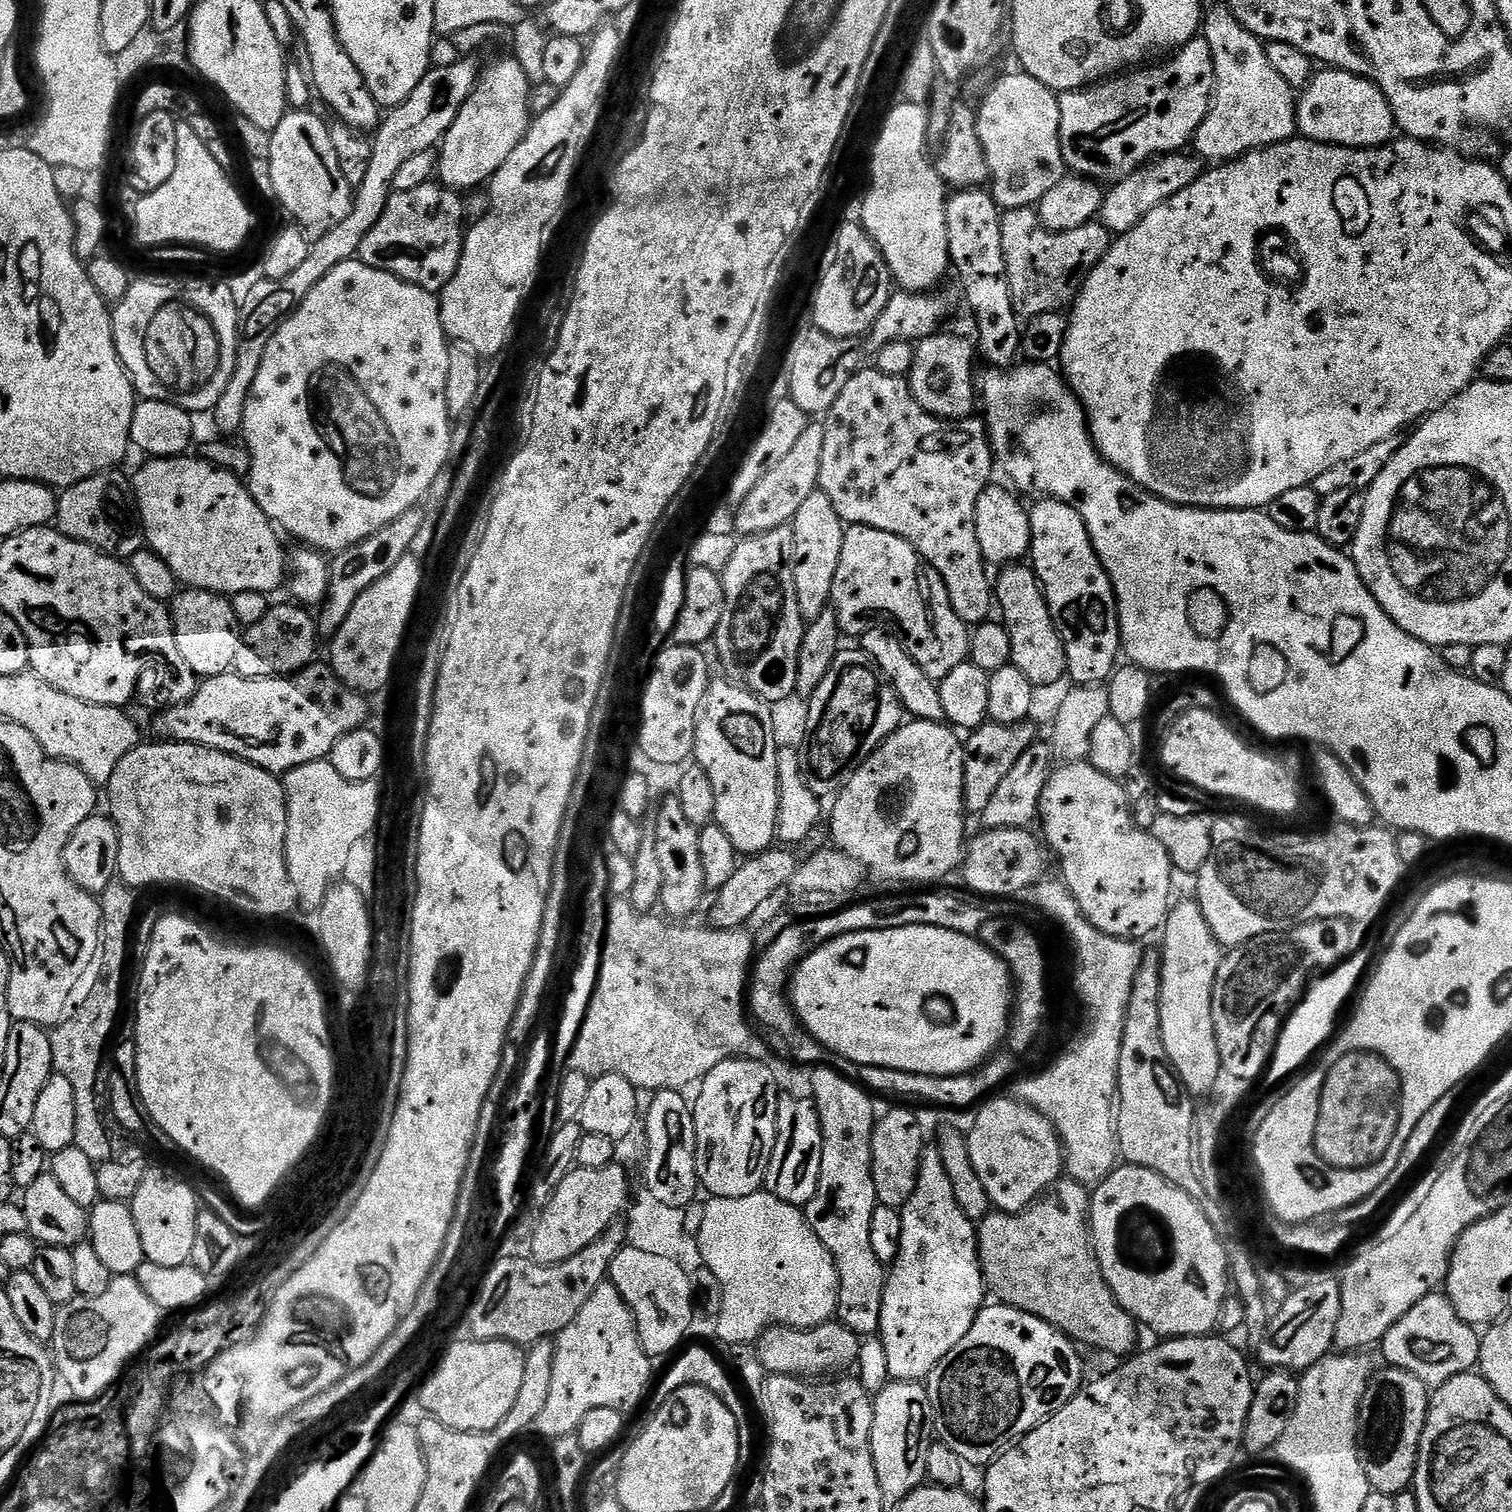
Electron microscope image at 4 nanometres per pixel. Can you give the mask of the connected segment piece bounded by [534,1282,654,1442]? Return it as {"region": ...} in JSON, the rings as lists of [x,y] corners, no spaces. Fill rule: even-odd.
{"region":[[[605,1282],[586,1298],[586,1306],[578,1310],[578,1318],[566,1326],[560,1335],[555,1337],[556,1353],[554,1354],[554,1374],[550,1378],[550,1395],[546,1398],[546,1407],[542,1414],[538,1414],[534,1428],[545,1436],[548,1442],[553,1442],[563,1435],[579,1433],[582,1418],[590,1414],[590,1410],[618,1410],[625,1414],[631,1413],[631,1408],[636,1408],[644,1400],[644,1395],[649,1395],[652,1380],[653,1361],[644,1352],[639,1342],[636,1329],[635,1316],[630,1306],[623,1300],[612,1283]]]}

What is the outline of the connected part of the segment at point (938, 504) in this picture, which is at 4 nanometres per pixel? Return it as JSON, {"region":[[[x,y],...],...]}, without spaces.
{"region":[[[874,366],[861,367],[860,371],[846,382],[842,389],[842,394],[838,394],[838,399],[834,406],[830,406],[828,412],[823,413],[822,423],[826,430],[822,445],[822,466],[818,466],[818,488],[819,491],[830,498],[830,503],[834,510],[838,510],[838,518],[842,518],[845,525],[851,526],[870,526],[874,530],[886,530],[886,534],[898,534],[898,538],[906,538],[914,550],[925,560],[939,576],[944,579],[944,585],[948,588],[950,602],[954,606],[954,614],[962,618],[964,623],[969,626],[983,624],[994,612],[994,580],[988,571],[989,565],[982,554],[982,546],[978,546],[978,534],[976,533],[976,507],[978,498],[987,490],[988,485],[993,483],[992,468],[994,469],[994,457],[992,455],[992,439],[988,436],[988,426],[983,419],[969,418],[966,420],[941,420],[940,417],[930,414],[918,402],[912,393],[912,387],[909,386],[907,379],[903,376],[891,376],[882,374]]]}

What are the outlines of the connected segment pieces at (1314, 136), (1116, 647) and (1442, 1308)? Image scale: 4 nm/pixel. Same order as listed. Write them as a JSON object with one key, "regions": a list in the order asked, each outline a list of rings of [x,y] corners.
{"regions":[[[[1325,67],[1320,71],[1317,71],[1315,75],[1313,75],[1312,81],[1309,82],[1304,89],[1302,89],[1298,96],[1298,103],[1296,105],[1296,127],[1299,135],[1303,137],[1303,139],[1316,140],[1319,144],[1337,144],[1343,148],[1380,148],[1383,144],[1387,144],[1389,140],[1393,139],[1393,137],[1397,135],[1398,129],[1394,114],[1390,110],[1390,106],[1382,94],[1382,90],[1378,90],[1378,86],[1374,86],[1374,82],[1370,82],[1364,76],[1355,76],[1349,72],[1343,72],[1340,68]]],[[[1044,498],[1039,503],[1030,512],[1030,567],[1040,579],[1048,609],[1064,643],[1068,659],[1067,675],[1070,680],[1072,676],[1071,683],[1076,686],[1103,685],[1116,671],[1116,655],[1119,657],[1122,652],[1116,590],[1094,550],[1082,514],[1066,506],[1066,502]]],[[[1437,1290],[1422,1302],[1415,1304],[1411,1310],[1384,1335],[1382,1349],[1389,1365],[1401,1368],[1414,1378],[1418,1378],[1429,1389],[1435,1390],[1440,1385],[1450,1382],[1450,1378],[1473,1371],[1480,1358],[1481,1337],[1476,1336],[1477,1329],[1458,1318],[1458,1310],[1448,1300],[1443,1291]]]]}

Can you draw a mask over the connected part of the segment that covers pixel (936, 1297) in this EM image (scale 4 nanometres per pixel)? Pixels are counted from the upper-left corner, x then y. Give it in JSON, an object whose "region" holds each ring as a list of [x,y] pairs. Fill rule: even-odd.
{"region":[[[925,1147],[920,1159],[918,1186],[914,1186],[914,1194],[910,1194],[910,1202],[906,1202],[900,1217],[902,1242],[884,1282],[878,1335],[882,1346],[886,1346],[886,1362],[890,1365],[891,1379],[924,1382],[934,1366],[938,1366],[938,1362],[942,1362],[942,1358],[946,1358],[946,1354],[950,1354],[950,1350],[954,1350],[954,1346],[966,1338],[970,1326],[974,1326],[974,1318],[978,1318],[986,1304],[978,1228],[973,1220],[966,1218],[962,1206],[958,1206],[958,1198],[954,1198],[954,1186],[942,1162],[939,1147]]]}

